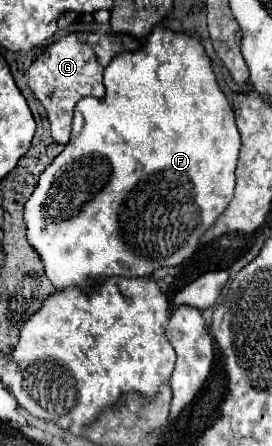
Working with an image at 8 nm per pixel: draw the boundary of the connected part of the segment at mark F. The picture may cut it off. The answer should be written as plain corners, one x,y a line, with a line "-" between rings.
156,25
152,33
146,37
146,43
136,51
124,51
116,55
110,65
104,71
104,83
106,83
106,97
94,99
84,97
78,101
74,109
74,125
72,125
72,137
64,151
48,165
46,173
40,175
38,185
28,199
24,207
24,221
28,225
28,241
38,251
38,255
44,261
46,275
54,283
56,289
66,289
72,285
82,287
84,291
90,291
92,285
98,283
100,277
150,277
160,267
174,267
188,259
198,249
198,239
214,225
218,215
228,207
234,185
236,185
236,163
238,163
238,151
240,151
240,133
234,123
234,111
218,87
216,75
212,71
210,57
206,55
200,37
192,31
172,31
164,25

